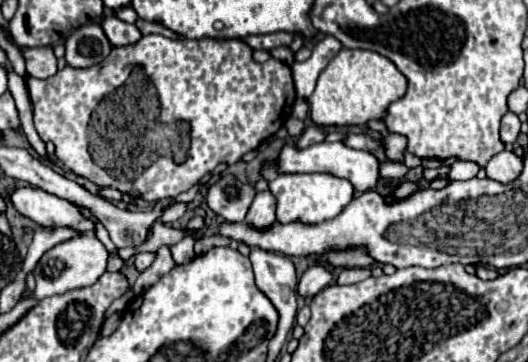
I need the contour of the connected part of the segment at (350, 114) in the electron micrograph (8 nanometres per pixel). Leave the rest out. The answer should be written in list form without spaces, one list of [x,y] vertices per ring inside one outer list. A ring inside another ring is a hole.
[[[340,49],[340,53],[320,73],[314,93],[310,95],[310,117],[320,127],[366,125],[370,119],[382,119],[392,101],[406,93],[406,77],[396,65],[376,51]]]

